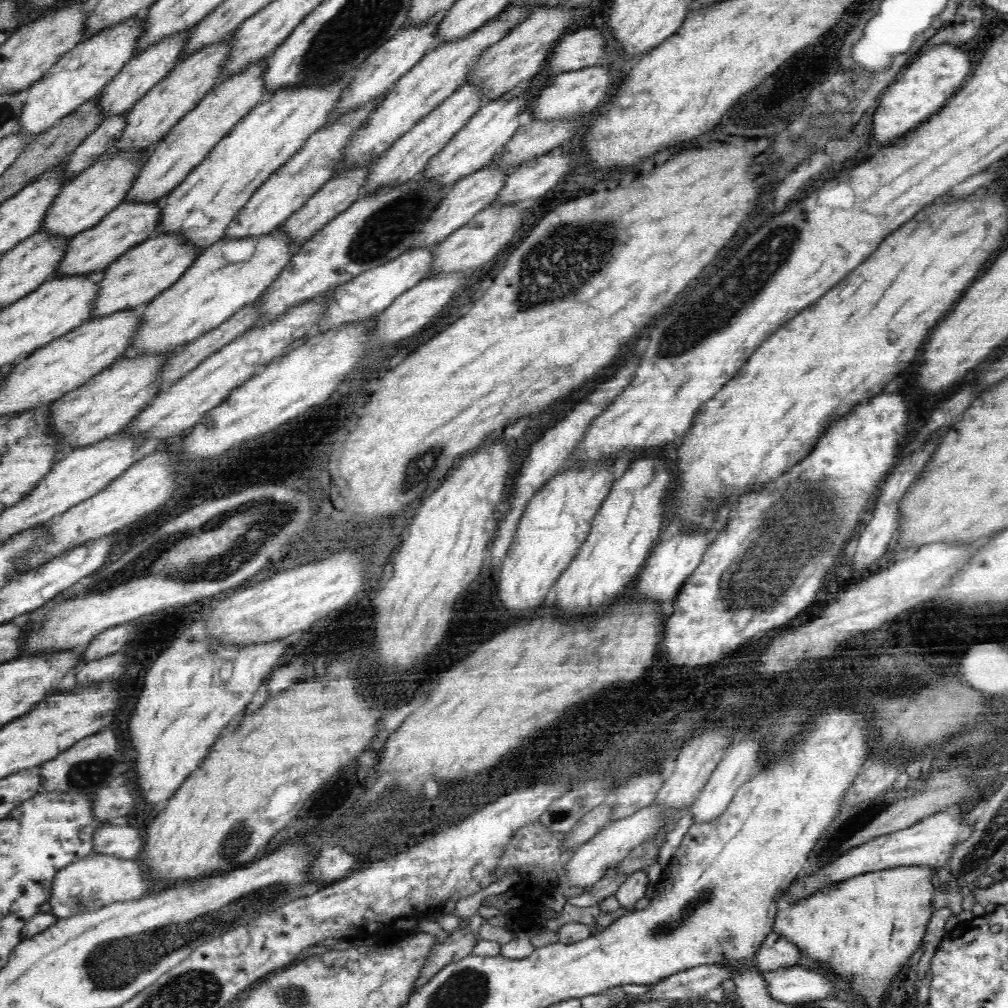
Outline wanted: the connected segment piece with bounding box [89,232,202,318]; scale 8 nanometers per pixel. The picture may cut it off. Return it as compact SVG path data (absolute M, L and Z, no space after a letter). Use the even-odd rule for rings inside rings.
M156 233L140 242L117 258L113 264L101 274L99 291L94 299L90 318L110 316L122 310L141 309L151 303L164 289L170 288L184 272L190 268L196 257L202 252L191 246L178 235Z

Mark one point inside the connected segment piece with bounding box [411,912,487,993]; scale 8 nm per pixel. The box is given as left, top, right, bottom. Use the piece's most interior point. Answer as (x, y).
(458, 944)

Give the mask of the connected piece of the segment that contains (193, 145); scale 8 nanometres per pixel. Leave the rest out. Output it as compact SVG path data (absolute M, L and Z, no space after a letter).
M266 58L248 64L240 74L218 82L210 92L173 126L172 132L154 146L152 152L145 160L140 172L133 180L127 192L126 202L130 203L156 203L164 201L188 175L193 168L201 163L209 152L222 138L242 120L252 108L265 99L265 86L263 74L267 67Z

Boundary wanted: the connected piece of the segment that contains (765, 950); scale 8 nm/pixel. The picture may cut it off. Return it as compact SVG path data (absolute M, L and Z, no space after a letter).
M772 931L754 953L752 963L760 972L772 972L778 968L798 965L805 954L793 943Z

